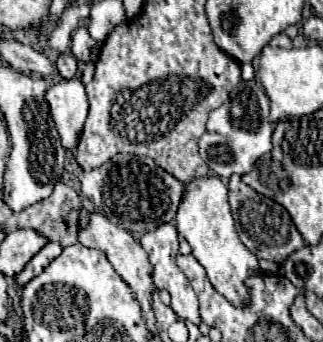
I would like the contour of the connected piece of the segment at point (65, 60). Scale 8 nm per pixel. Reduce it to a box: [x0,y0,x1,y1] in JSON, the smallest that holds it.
[56,52,78,80]

